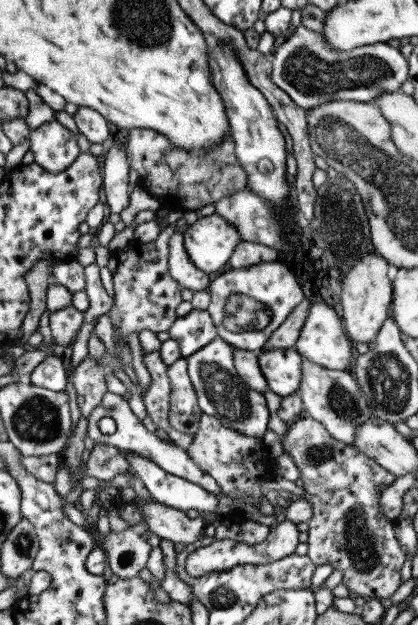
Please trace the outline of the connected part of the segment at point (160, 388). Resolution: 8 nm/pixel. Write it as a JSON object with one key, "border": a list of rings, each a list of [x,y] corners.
{"border":[[[159,351],[143,352],[142,362],[150,375],[150,383],[146,391],[140,391],[140,398],[148,418],[156,429],[163,430],[173,444],[186,450],[192,443],[192,436],[172,430],[167,419],[169,411],[169,392],[171,391],[167,377],[167,364],[161,361]]]}

